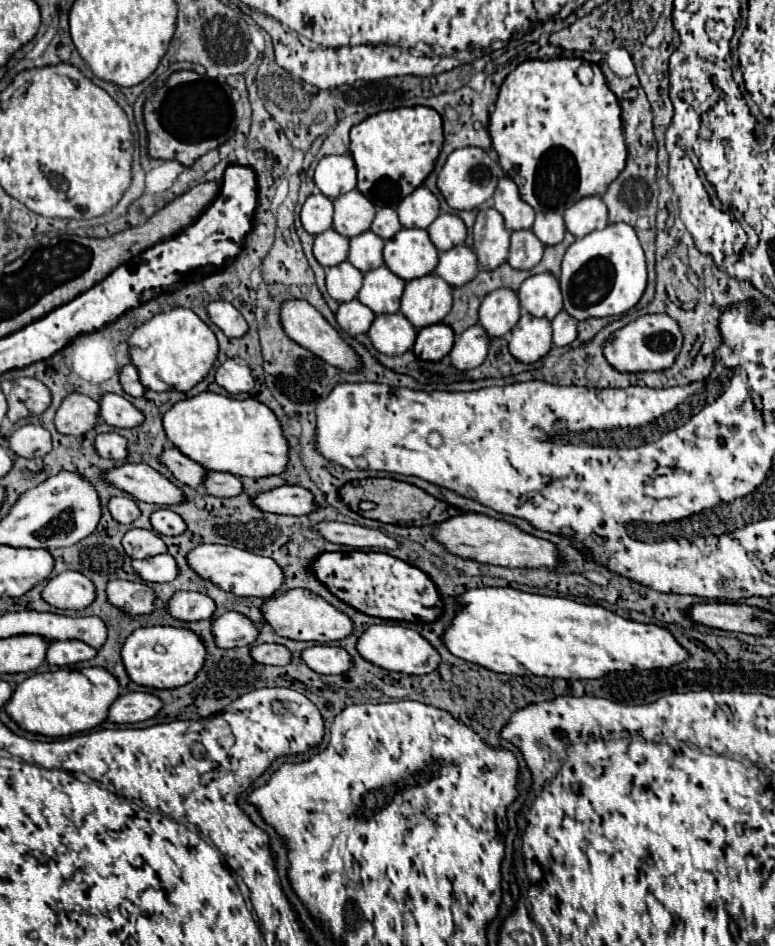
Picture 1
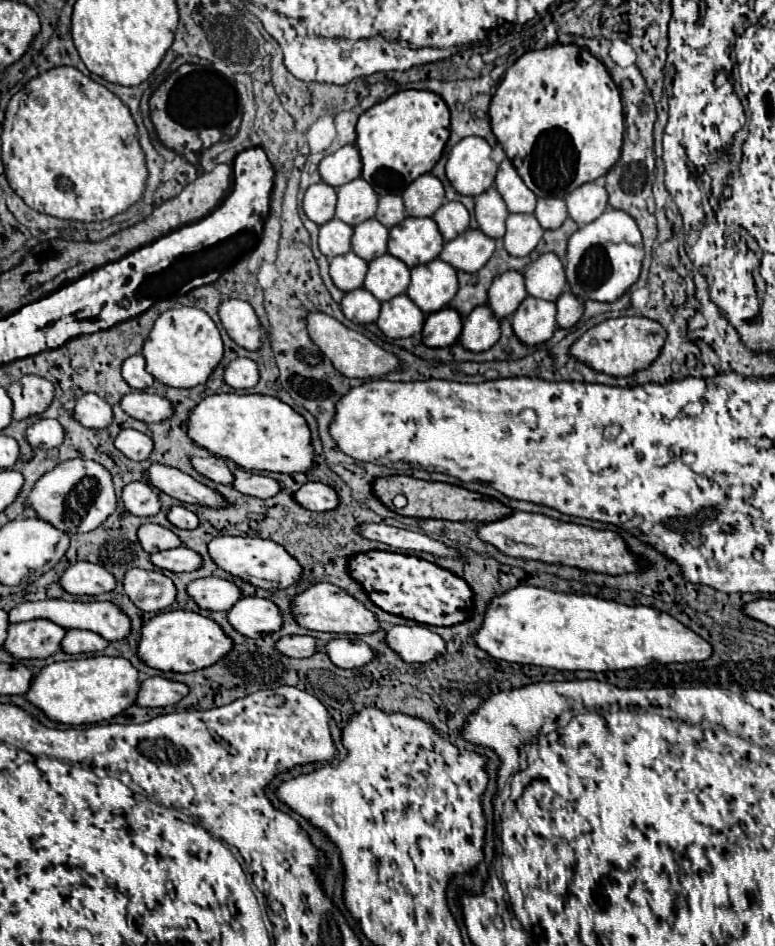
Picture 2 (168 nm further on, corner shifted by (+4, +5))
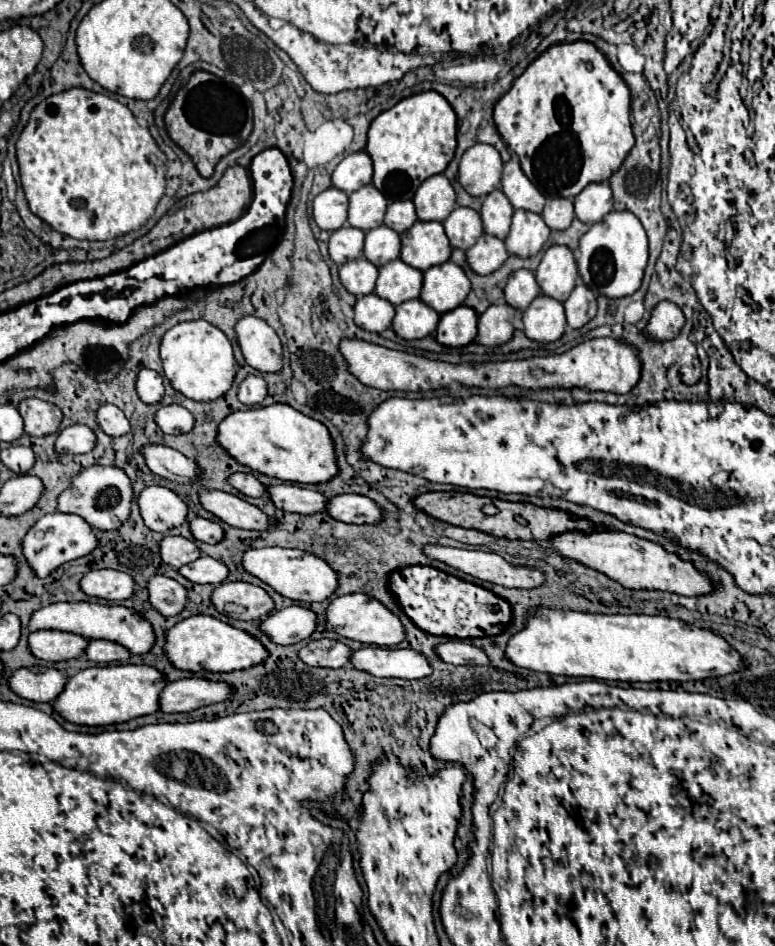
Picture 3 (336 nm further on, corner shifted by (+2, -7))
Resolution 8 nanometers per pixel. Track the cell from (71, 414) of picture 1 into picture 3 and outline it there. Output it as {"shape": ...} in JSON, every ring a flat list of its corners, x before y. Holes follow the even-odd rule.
{"shape":[[103,404,97,410,97,424,107,436,123,436,129,432,129,422,123,412,113,404]]}

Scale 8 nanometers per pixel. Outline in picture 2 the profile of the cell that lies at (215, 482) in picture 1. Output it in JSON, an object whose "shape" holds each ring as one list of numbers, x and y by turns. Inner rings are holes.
{"shape":[[241,468,235,470,233,486,239,492,243,492,247,496,257,496,257,498,271,498,271,496,279,494,279,490,281,490,277,480,273,480,269,476,255,474,255,472,247,472,247,470,241,470]]}

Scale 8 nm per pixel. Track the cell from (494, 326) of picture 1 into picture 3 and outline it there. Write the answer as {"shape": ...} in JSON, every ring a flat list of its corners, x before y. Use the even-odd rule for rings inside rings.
{"shape":[[529,270,513,272,505,286,505,302,517,310,525,310,537,296,539,286,535,282,535,276]]}

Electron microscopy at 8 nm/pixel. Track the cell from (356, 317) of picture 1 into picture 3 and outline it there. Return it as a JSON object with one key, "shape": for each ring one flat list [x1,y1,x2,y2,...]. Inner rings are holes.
{"shape":[[375,294,361,296,353,310,355,310,355,324,369,332,387,330,395,316,395,308,387,300,379,298]]}

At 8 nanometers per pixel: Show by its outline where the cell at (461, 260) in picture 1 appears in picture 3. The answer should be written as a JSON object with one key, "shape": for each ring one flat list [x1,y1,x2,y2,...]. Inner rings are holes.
{"shape":[[483,234,467,252,467,264,469,268,479,274,479,276,487,276,491,272,495,272,505,260,507,260,507,250,503,240]]}

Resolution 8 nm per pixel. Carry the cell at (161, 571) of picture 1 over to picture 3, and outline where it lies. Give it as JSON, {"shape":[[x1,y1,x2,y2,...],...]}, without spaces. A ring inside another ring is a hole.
{"shape":[[201,556,199,560,183,566,177,570,193,584,221,584,227,578,227,566,211,556]]}

